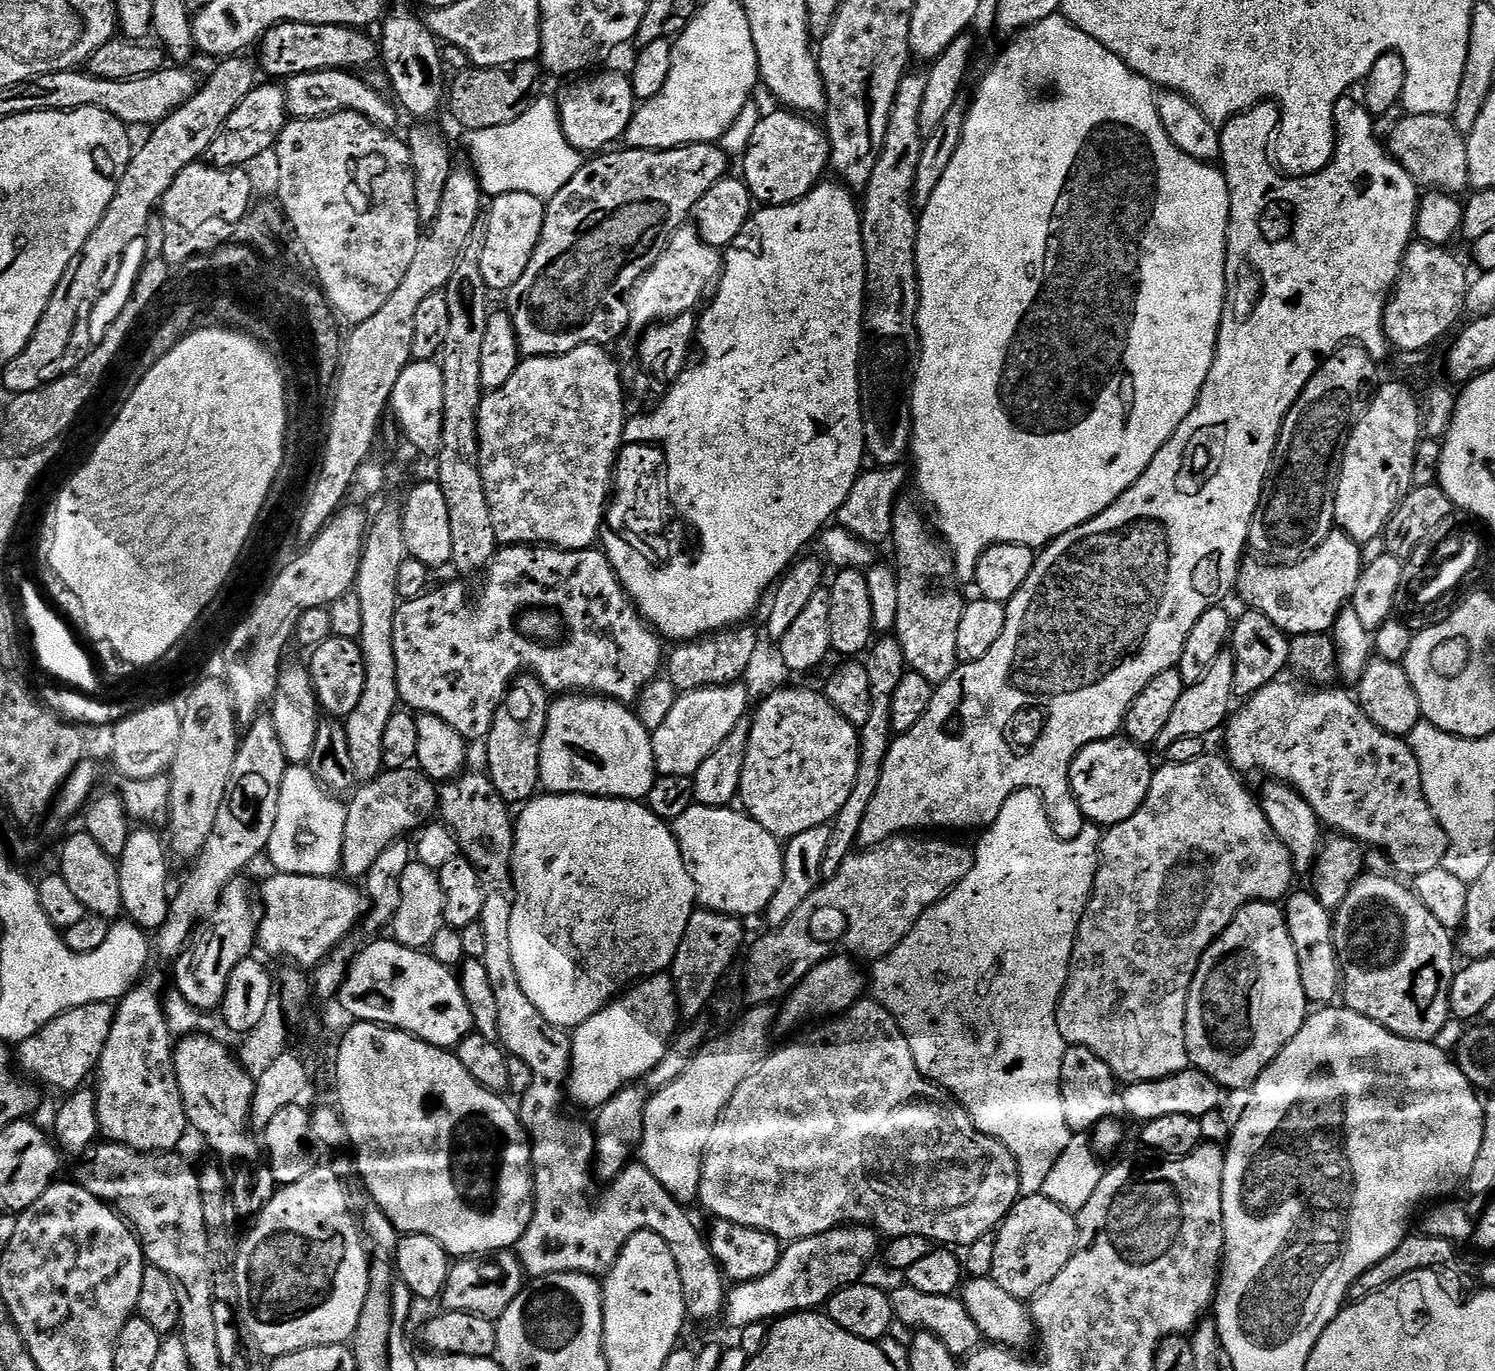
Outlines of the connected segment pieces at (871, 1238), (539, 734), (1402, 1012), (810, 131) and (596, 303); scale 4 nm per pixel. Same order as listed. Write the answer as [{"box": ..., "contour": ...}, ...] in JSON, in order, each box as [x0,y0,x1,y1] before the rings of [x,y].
[{"box":[723,1224,881,1330],"contour":[[[849,1224],[810,1238],[791,1241],[781,1251],[778,1266],[774,1266],[770,1274],[762,1274],[762,1278],[745,1284],[732,1284],[727,1289],[723,1319],[728,1319],[733,1330],[739,1330],[751,1324],[775,1322],[782,1316],[810,1312],[827,1305],[838,1290],[865,1279],[864,1271],[879,1252],[881,1255],[880,1240],[881,1233],[875,1228],[867,1224]]]},{"box":[486,674,550,806],"contour":[[[521,674],[512,682],[512,687],[504,696],[504,701],[494,714],[494,722],[486,737],[488,744],[488,769],[486,775],[492,781],[494,790],[509,806],[523,806],[537,795],[540,788],[540,759],[542,758],[542,738],[546,734],[550,693],[548,687],[531,674]]]},{"box":[1332,874,1458,1042],"contour":[[[1361,874],[1354,882],[1354,886],[1350,886],[1350,894],[1346,894],[1346,898],[1342,898],[1342,906],[1334,909],[1332,941],[1334,942],[1334,950],[1336,951],[1336,962],[1340,966],[1342,1004],[1343,1007],[1354,1010],[1366,1018],[1370,1018],[1370,1022],[1378,1022],[1378,1026],[1390,1030],[1390,1034],[1398,1034],[1407,1040],[1427,1040],[1432,1042],[1437,1039],[1436,1035],[1447,1026],[1448,1020],[1450,1021],[1448,999],[1450,998],[1450,990],[1452,989],[1452,980],[1458,971],[1458,963],[1456,964],[1456,960],[1458,961],[1458,952],[1454,947],[1453,933],[1446,926],[1442,926],[1438,918],[1434,918],[1434,914],[1419,900],[1407,883],[1406,885],[1399,884],[1397,880],[1395,875],[1378,877]]]},{"box":[742,110,832,208],"contour":[[[791,110],[776,111],[780,112],[761,115],[749,146],[742,155],[744,185],[757,205],[770,208],[793,204],[810,194],[825,179],[824,171],[829,171],[832,155],[828,133],[812,121],[815,119]]]},{"box":[506,142,730,357],"contour":[[[716,142],[683,144],[681,148],[671,148],[661,152],[630,147],[625,147],[624,152],[612,151],[616,150],[608,150],[603,154],[593,155],[591,159],[582,164],[581,169],[574,174],[574,178],[571,178],[570,182],[566,183],[566,186],[562,187],[558,194],[554,194],[552,199],[547,201],[544,210],[544,225],[542,226],[542,234],[538,238],[538,246],[526,266],[522,278],[518,278],[518,282],[514,282],[514,286],[509,288],[506,293],[506,299],[508,299],[506,311],[516,327],[521,357],[561,356],[583,344],[608,346],[611,345],[611,340],[616,340],[624,331],[629,331],[630,304],[626,297],[635,289],[636,283],[652,269],[654,262],[658,262],[658,258],[668,244],[669,236],[673,232],[677,232],[682,225],[689,223],[690,217],[696,211],[696,203],[702,198],[702,194],[706,194],[706,190],[710,190],[710,186],[714,186],[714,182],[723,180],[730,172],[730,168],[728,168],[730,156]]]}]

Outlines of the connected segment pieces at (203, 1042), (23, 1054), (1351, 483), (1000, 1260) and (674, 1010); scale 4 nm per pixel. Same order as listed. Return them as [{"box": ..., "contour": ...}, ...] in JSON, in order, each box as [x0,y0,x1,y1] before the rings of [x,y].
[{"box":[172,1034,256,1160],"contour":[[[188,1034],[184,1040],[175,1045],[172,1061],[176,1067],[176,1077],[178,1078],[178,1090],[182,1094],[182,1106],[186,1110],[188,1127],[193,1133],[197,1132],[214,1151],[226,1159],[232,1160],[235,1156],[240,1156],[243,1152],[248,1152],[252,1148],[252,1140],[244,1136],[244,1131],[249,1131],[250,1117],[252,1115],[252,1099],[256,1082],[250,1074],[244,1072],[243,1065],[234,1055],[234,1052],[227,1048],[217,1037],[212,1034]]]},{"box":[18,1003,113,1094],"contour":[[[111,1003],[66,1010],[61,1016],[42,1026],[38,1034],[26,1038],[18,1045],[19,1071],[25,1077],[39,1082],[45,1089],[57,1088],[60,1094],[71,1094],[76,1089],[85,1087],[87,1080],[84,1079],[87,1076],[89,1079],[95,1073],[106,1046],[106,1038],[110,1038],[113,1015]]]},{"box":[1335,380,1422,545],"contour":[[[1396,380],[1390,381],[1389,384],[1381,383],[1377,387],[1376,395],[1368,403],[1368,409],[1350,434],[1344,451],[1344,461],[1340,467],[1340,479],[1336,481],[1335,527],[1359,545],[1383,533],[1396,507],[1414,487],[1412,471],[1415,469],[1415,452],[1422,444],[1420,408],[1421,401],[1418,396],[1416,398],[1406,385],[1399,384]]]},{"box":[990,1194,1078,1302],"contour":[[[1043,1194],[1021,1196],[995,1233],[994,1266],[990,1277],[1006,1294],[1028,1302],[1038,1295],[1070,1262],[1078,1242],[1076,1216]]]},{"box":[567,974,681,1110],"contour":[[[657,974],[633,983],[627,990],[621,991],[611,1002],[596,1011],[586,1022],[582,1022],[571,1033],[572,1066],[568,1083],[567,1095],[576,1104],[584,1108],[599,1110],[614,1094],[618,1094],[629,1086],[643,1081],[648,1073],[662,1062],[662,1054],[666,1054],[669,1044],[677,1035],[676,1023],[681,1023],[680,1006],[676,1002],[676,988],[672,984],[671,975]]]}]

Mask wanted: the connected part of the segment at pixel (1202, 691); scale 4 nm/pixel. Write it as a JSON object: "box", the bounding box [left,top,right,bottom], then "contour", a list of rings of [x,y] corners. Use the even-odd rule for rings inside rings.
{"box":[1155,650,1236,750],"contour":[[[1225,650],[1214,658],[1210,670],[1198,678],[1198,682],[1187,685],[1178,698],[1173,712],[1170,713],[1170,722],[1158,734],[1155,747],[1166,750],[1172,743],[1178,742],[1178,738],[1194,738],[1195,736],[1211,737],[1211,732],[1219,733],[1223,729],[1230,713],[1233,711],[1234,703],[1234,674],[1236,673],[1236,657],[1231,651]]]}

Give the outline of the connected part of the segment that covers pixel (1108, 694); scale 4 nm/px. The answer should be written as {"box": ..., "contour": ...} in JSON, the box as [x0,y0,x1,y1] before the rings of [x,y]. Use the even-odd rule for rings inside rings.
{"box":[859,94,1418,848],"contour":[[[1346,94],[1336,103],[1336,153],[1332,155],[1332,160],[1324,167],[1321,172],[1315,172],[1309,176],[1289,176],[1280,171],[1279,167],[1274,163],[1273,157],[1270,155],[1270,145],[1273,143],[1274,137],[1277,135],[1280,126],[1280,105],[1275,102],[1261,102],[1255,104],[1252,108],[1247,108],[1244,112],[1239,112],[1232,120],[1229,120],[1227,124],[1223,125],[1219,129],[1220,133],[1220,159],[1219,163],[1222,165],[1222,171],[1226,178],[1226,186],[1228,187],[1228,193],[1230,194],[1230,218],[1228,219],[1228,257],[1226,258],[1226,282],[1228,283],[1228,295],[1226,297],[1227,308],[1220,323],[1220,329],[1218,330],[1218,338],[1216,339],[1216,353],[1214,354],[1214,362],[1210,366],[1210,374],[1206,378],[1206,382],[1202,386],[1200,391],[1200,397],[1196,399],[1196,405],[1194,410],[1190,410],[1190,414],[1186,414],[1186,418],[1182,422],[1182,426],[1178,426],[1178,430],[1174,430],[1172,437],[1166,441],[1162,446],[1162,450],[1158,450],[1158,454],[1154,454],[1154,458],[1150,462],[1150,466],[1146,466],[1146,470],[1138,478],[1138,482],[1134,482],[1130,487],[1123,492],[1117,500],[1114,501],[1111,506],[1102,514],[1098,514],[1094,518],[1090,518],[1090,522],[1086,522],[1082,526],[1078,526],[1074,530],[1070,530],[1066,534],[1059,536],[1057,540],[1051,541],[1037,555],[1036,565],[1034,570],[1030,570],[1030,578],[1026,578],[1026,582],[1022,582],[1022,590],[1018,590],[1018,594],[1014,594],[1014,598],[1010,598],[1006,605],[1006,626],[1002,628],[1002,634],[998,638],[998,642],[986,650],[986,654],[981,660],[975,660],[969,664],[961,663],[954,670],[954,674],[950,674],[950,678],[946,678],[946,682],[942,682],[932,694],[932,701],[930,706],[926,710],[926,714],[922,714],[922,718],[918,718],[918,726],[914,726],[908,732],[901,732],[895,737],[890,746],[890,750],[886,754],[886,762],[882,766],[882,782],[878,782],[878,790],[874,794],[874,798],[870,801],[870,807],[866,809],[866,818],[862,818],[862,826],[860,827],[859,843],[864,848],[873,848],[875,844],[881,844],[886,842],[891,836],[898,836],[901,834],[916,834],[921,830],[940,830],[936,828],[977,828],[977,830],[983,830],[992,825],[994,818],[998,818],[998,810],[1002,810],[1002,806],[1006,802],[1006,798],[1010,798],[1010,794],[1014,794],[1018,790],[1023,788],[1029,788],[1034,790],[1044,800],[1044,807],[1048,809],[1048,816],[1052,819],[1052,828],[1058,834],[1060,840],[1073,840],[1078,838],[1082,834],[1084,825],[1086,823],[1082,810],[1078,806],[1078,802],[1074,798],[1072,793],[1072,787],[1070,786],[1070,766],[1074,762],[1074,758],[1080,751],[1088,744],[1093,744],[1099,740],[1109,740],[1111,736],[1117,735],[1124,727],[1124,719],[1126,714],[1130,710],[1130,706],[1134,702],[1134,698],[1138,698],[1138,694],[1142,694],[1142,690],[1146,690],[1146,686],[1150,686],[1150,682],[1154,682],[1154,678],[1158,678],[1158,674],[1162,674],[1162,670],[1170,670],[1177,667],[1182,658],[1182,646],[1186,646],[1186,638],[1190,638],[1190,630],[1194,630],[1194,622],[1198,622],[1198,618],[1202,618],[1202,614],[1206,614],[1206,610],[1217,607],[1228,596],[1228,591],[1231,593],[1236,587],[1236,576],[1240,573],[1240,566],[1246,556],[1246,549],[1248,548],[1248,531],[1252,525],[1252,519],[1254,514],[1258,510],[1260,505],[1260,496],[1264,492],[1264,486],[1268,482],[1269,475],[1272,470],[1272,459],[1276,453],[1276,443],[1280,437],[1280,431],[1284,425],[1284,419],[1289,410],[1294,406],[1294,402],[1302,394],[1302,390],[1306,386],[1306,382],[1310,382],[1312,375],[1320,369],[1325,360],[1329,360],[1332,355],[1335,354],[1339,348],[1345,347],[1349,342],[1355,342],[1359,347],[1367,350],[1368,353],[1376,359],[1377,362],[1384,362],[1387,358],[1388,352],[1390,353],[1390,345],[1388,337],[1384,334],[1384,307],[1388,304],[1388,297],[1391,296],[1393,288],[1396,287],[1396,279],[1400,277],[1400,267],[1404,261],[1404,253],[1408,250],[1408,245],[1413,243],[1414,233],[1416,231],[1416,210],[1418,207],[1418,185],[1412,176],[1406,171],[1406,169],[1393,160],[1387,147],[1383,143],[1380,144],[1376,141],[1376,132],[1372,129],[1374,124],[1374,117],[1367,112],[1363,103],[1359,99],[1356,100],[1352,97],[1352,94]]]}

